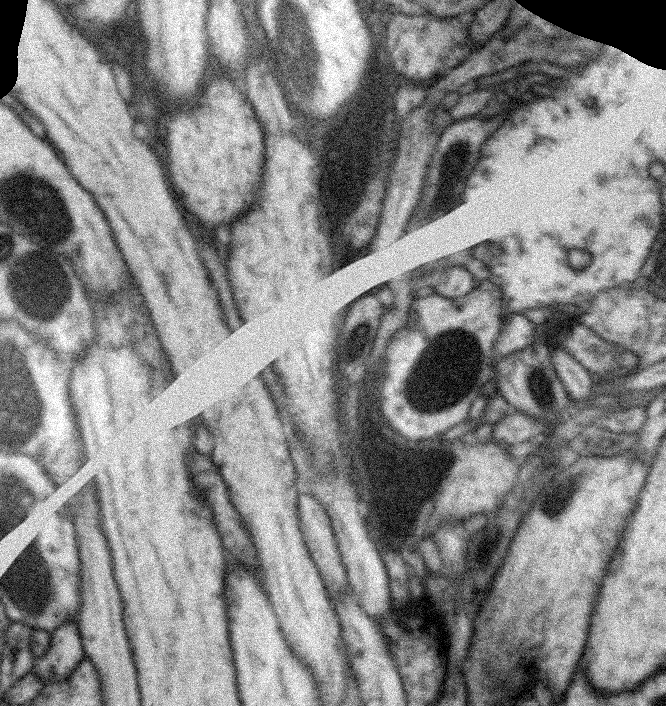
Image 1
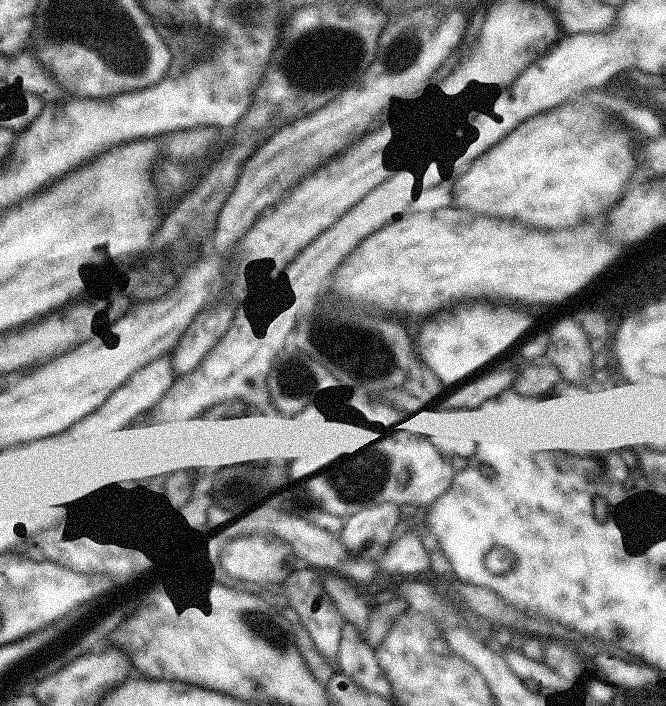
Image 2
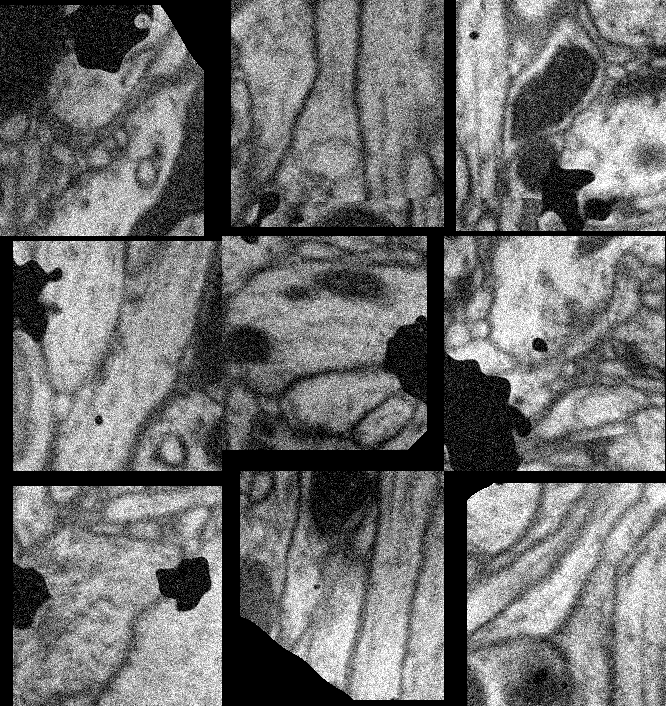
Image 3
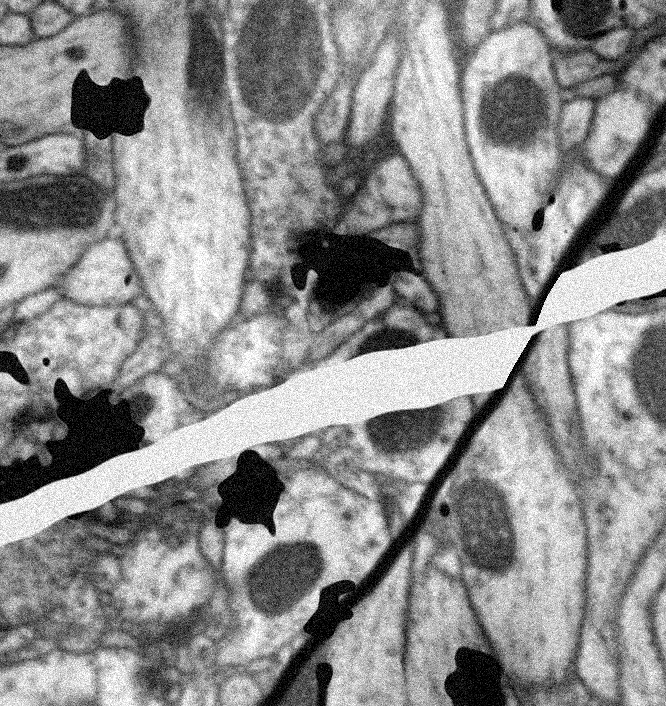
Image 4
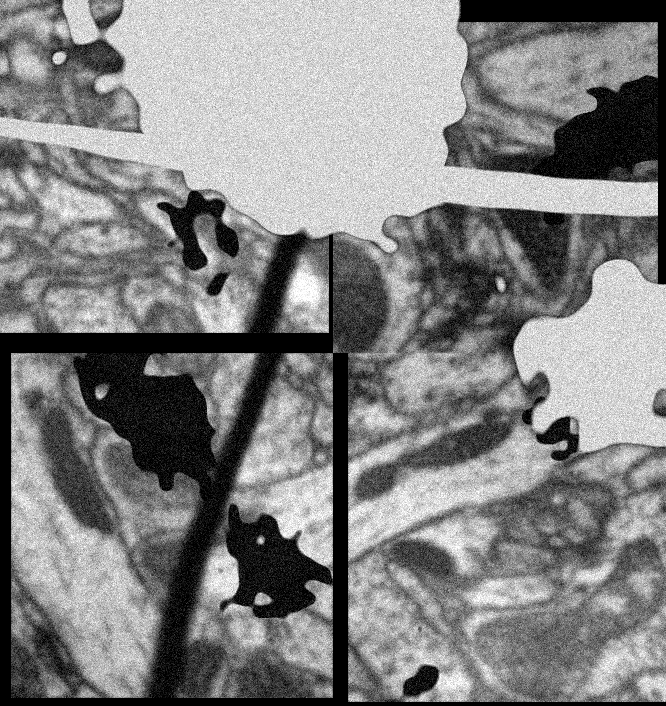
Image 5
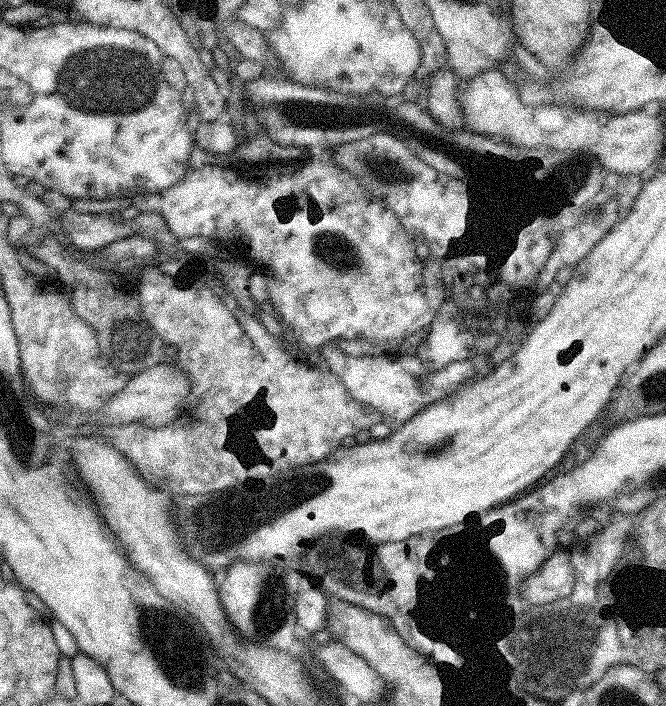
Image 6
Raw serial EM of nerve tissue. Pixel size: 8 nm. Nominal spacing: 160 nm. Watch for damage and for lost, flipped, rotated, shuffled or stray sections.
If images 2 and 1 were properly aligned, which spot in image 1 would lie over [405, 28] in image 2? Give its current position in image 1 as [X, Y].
[34, 208]

